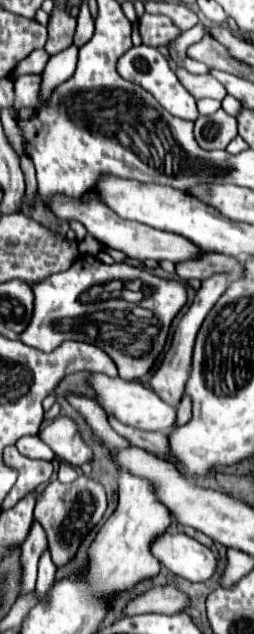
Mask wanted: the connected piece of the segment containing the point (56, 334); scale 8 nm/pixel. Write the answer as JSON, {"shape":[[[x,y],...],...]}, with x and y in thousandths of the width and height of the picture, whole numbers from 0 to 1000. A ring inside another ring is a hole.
{"shape":[[[315,401],[276,426],[205,432],[197,438],[126,451],[134,461],[134,495],[118,514],[71,530],[71,536],[102,546],[126,546],[165,555],[205,555],[252,536],[307,536],[339,543],[370,543],[402,549],[465,577],[465,590],[488,599],[551,599],[575,593],[638,558],[677,505],[740,476],[732,445],[654,442],[591,432],[567,423],[535,423],[512,416],[402,416],[378,404]],[[441,442],[559,442],[567,470],[543,479],[512,479],[488,470],[386,473],[370,464],[370,451],[409,451]],[[543,489],[559,489],[559,502],[543,502]]]}

